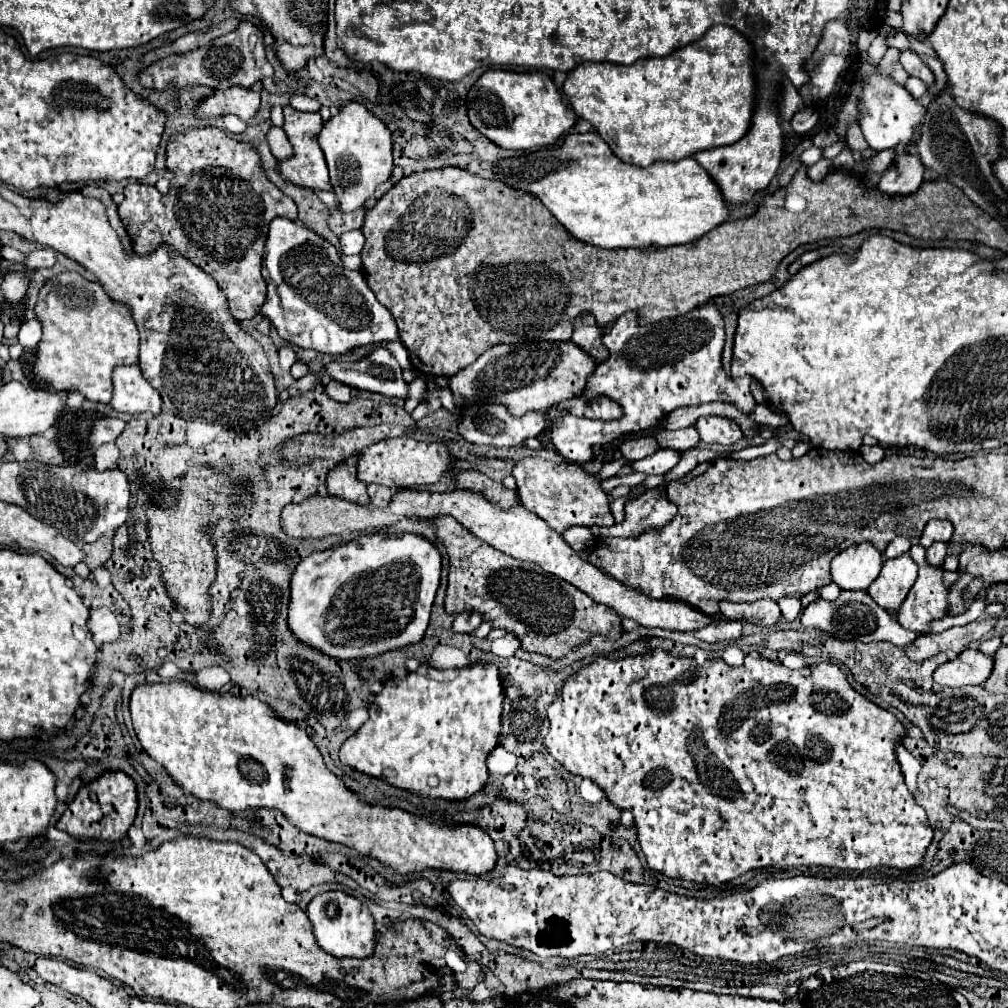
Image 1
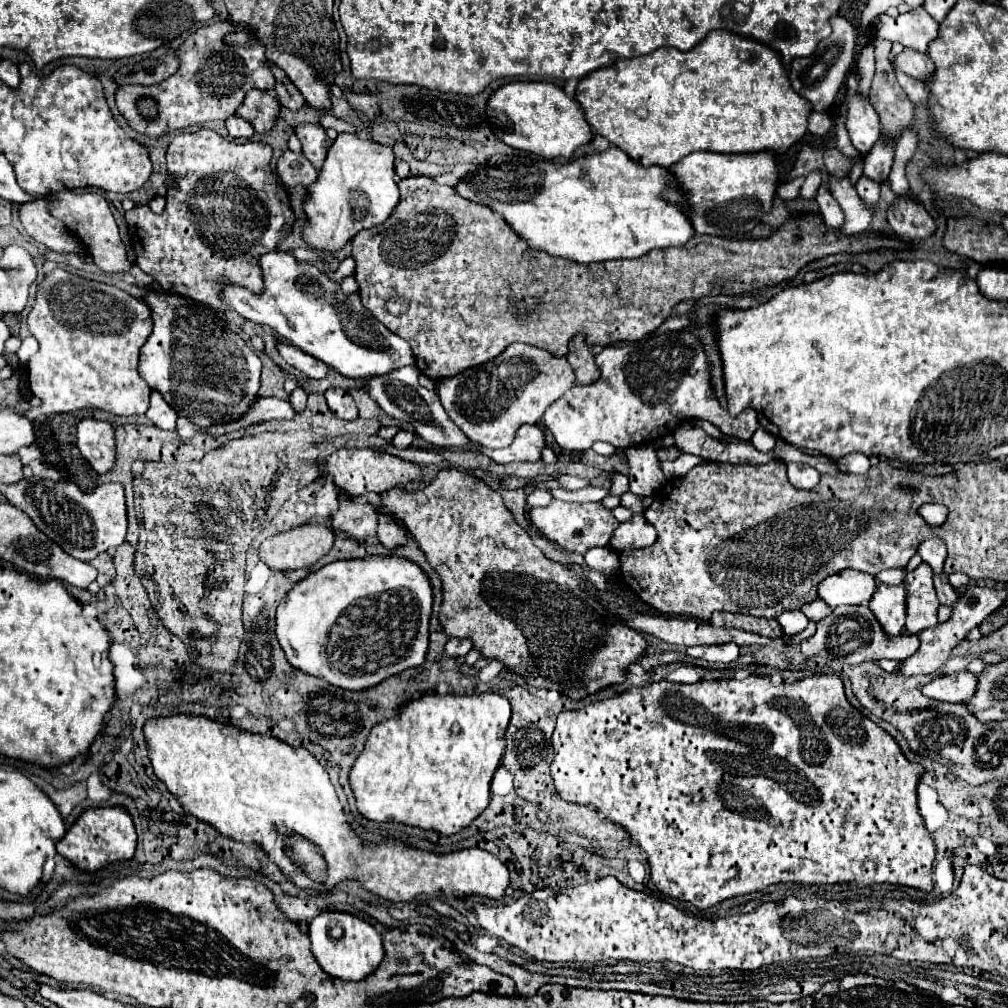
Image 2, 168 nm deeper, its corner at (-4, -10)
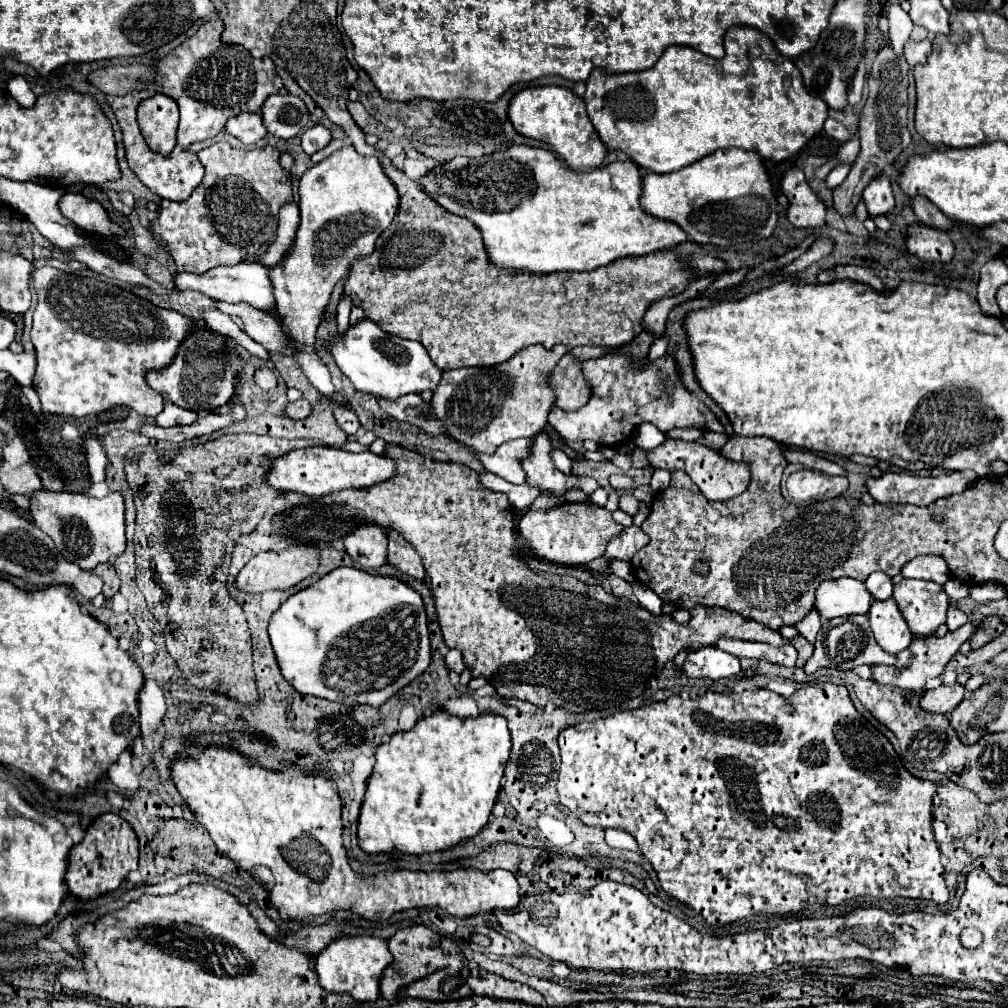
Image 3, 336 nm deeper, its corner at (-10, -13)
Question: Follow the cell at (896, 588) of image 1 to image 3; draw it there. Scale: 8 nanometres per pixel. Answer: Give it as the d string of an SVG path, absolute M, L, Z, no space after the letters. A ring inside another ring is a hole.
M893 598L883 600L883 602L875 600L871 604L871 610L867 616L869 616L873 636L885 652L899 654L901 650L905 650L911 644L913 634L911 634L907 622L903 620Z

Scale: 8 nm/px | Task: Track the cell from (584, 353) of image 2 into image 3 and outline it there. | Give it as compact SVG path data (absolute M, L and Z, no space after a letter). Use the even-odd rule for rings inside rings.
M565 354L555 370L549 376L549 384L555 392L555 408L563 408L567 412L579 410L581 406L587 404L591 396L591 388L583 378L581 372L581 362L575 360L573 356Z

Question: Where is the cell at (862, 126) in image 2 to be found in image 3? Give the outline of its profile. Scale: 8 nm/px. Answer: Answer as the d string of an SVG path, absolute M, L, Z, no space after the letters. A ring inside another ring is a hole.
M839 164L839 166L835 166L835 168L829 172L829 176L825 178L825 186L827 186L829 190L833 190L835 186L839 186L839 184L847 178L847 174L849 174L849 164Z

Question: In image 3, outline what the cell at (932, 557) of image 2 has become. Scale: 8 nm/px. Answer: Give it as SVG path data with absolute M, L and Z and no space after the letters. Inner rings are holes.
M919 556L907 562L907 566L901 568L903 578L917 578L917 580L931 580L937 584L945 584L949 580L947 564L941 556Z

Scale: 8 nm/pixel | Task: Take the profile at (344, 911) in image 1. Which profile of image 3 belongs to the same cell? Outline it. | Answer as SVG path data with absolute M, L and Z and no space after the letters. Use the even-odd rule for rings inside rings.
M375 936L337 938L317 958L315 972L319 984L333 994L349 994L355 1002L375 1002L379 998L379 980L383 970L391 964L393 956L387 942Z

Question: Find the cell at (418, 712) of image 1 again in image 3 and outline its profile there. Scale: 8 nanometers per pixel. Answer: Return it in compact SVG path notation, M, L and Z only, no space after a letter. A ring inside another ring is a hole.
M441 710L421 718L413 730L397 732L391 742L377 748L377 762L367 784L359 814L359 848L367 854L433 854L451 850L463 840L473 838L491 816L497 794L501 790L503 768L511 752L511 736L507 720L497 714L481 714L479 718L457 718Z

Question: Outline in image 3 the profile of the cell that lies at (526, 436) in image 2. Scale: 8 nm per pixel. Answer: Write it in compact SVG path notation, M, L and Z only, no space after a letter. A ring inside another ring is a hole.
M545 432L535 436L535 448L531 458L523 460L523 470L527 474L527 486L535 486L541 492L563 494L567 490L567 476L561 474L551 462L551 444Z

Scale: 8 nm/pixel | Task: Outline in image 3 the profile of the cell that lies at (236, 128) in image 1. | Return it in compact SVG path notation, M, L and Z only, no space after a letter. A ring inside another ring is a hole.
M243 112L239 116L233 116L225 124L225 130L231 136L239 138L247 146L253 146L255 142L259 142L267 134L267 130L263 126L263 118L259 112Z

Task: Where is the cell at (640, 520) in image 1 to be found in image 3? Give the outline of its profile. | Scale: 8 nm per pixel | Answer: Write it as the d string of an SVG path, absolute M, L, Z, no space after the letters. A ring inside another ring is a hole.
M627 526L623 532L607 544L607 556L611 560L625 560L629 562L635 552L639 552L647 544L647 534L637 526Z

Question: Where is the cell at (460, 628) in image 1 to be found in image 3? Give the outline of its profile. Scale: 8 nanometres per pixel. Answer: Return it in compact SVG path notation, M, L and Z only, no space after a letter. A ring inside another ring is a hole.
M449 650L449 652L447 652L447 656L445 656L445 664L447 664L447 668L449 668L449 670L453 670L453 672L457 672L457 674L461 674L461 672L465 670L463 656L461 656L461 652L459 652L459 650Z

